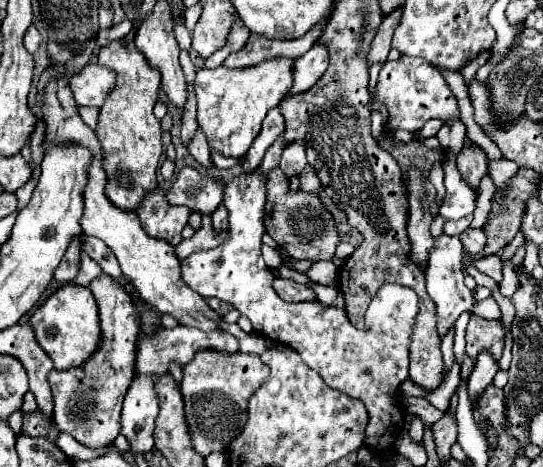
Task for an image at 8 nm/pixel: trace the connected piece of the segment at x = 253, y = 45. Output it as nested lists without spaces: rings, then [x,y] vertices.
[[[323,26],[313,28],[311,32],[307,32],[307,36],[301,36],[299,40],[259,40],[257,36],[251,36],[243,50],[227,56],[223,66],[245,68],[257,65],[263,60],[299,58],[315,44],[321,30],[323,30]]]

